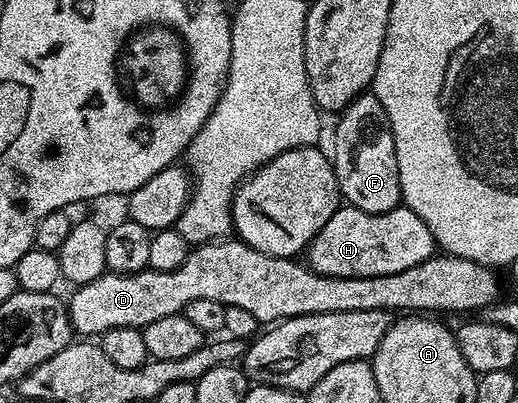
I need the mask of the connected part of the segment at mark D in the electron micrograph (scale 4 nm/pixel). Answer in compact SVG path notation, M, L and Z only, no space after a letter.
M231 237L232 239L220 239L209 241L193 246L189 250L186 261L182 261L182 265L178 265L178 269L173 271L154 271L145 269L136 271L133 275L118 275L115 273L105 273L99 275L94 281L89 283L81 283L75 288L76 291L72 295L72 300L67 300L66 306L68 309L68 320L72 323L73 332L80 337L99 337L105 331L114 329L115 327L139 327L144 328L150 325L150 321L159 321L162 317L170 317L171 315L179 315L183 312L186 305L190 305L190 301L198 301L198 297L207 297L210 301L218 301L223 303L225 307L237 307L238 309L247 309L249 313L254 313L257 324L260 325L275 325L282 319L293 319L299 315L317 315L318 313L362 313L370 309L378 309L379 311L390 311L393 313L440 313L436 311L476 311L476 313L483 312L484 308L492 305L501 298L500 283L496 280L497 272L491 267L483 267L474 261L466 261L459 259L457 255L450 255L447 253L437 253L431 259L422 261L418 265L410 265L410 269L402 269L402 273L386 273L382 277L326 277L318 274L317 271L312 270L303 262L297 261L295 258L283 259L282 257L274 257L262 253L258 249L254 249L250 245L241 243L239 238Z

